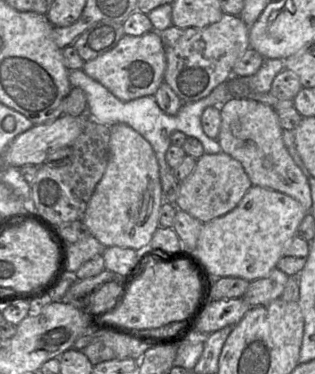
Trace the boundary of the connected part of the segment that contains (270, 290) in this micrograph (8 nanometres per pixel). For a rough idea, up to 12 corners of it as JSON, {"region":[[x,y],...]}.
{"region":[[275,268],[250,282],[242,298],[251,307],[282,296],[287,274]]}

